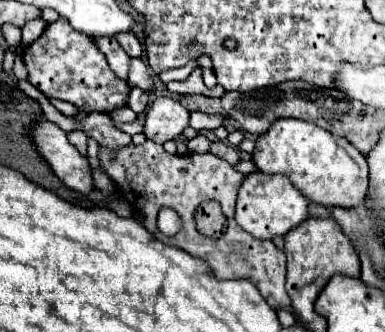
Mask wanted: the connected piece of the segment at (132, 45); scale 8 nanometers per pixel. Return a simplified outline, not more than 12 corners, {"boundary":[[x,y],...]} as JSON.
{"boundary":[[134,33],[116,35],[130,57],[142,59],[142,45]]}

